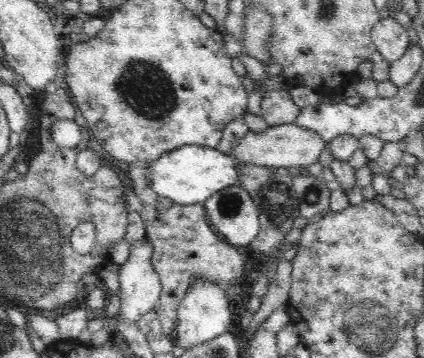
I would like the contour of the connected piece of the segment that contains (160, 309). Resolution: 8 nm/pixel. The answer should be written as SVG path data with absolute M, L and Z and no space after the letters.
M130 164L128 176L143 207L141 217L146 225L147 240L154 248L152 265L162 284L160 300L154 310L158 313L164 336L173 339L176 332L177 311L189 289L197 282L212 281L228 291L240 281L247 260L230 243L220 239L210 228L204 203L178 204L152 190L147 179L148 165Z

